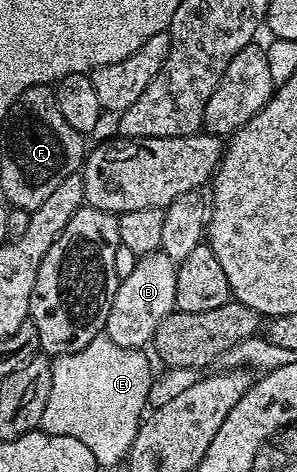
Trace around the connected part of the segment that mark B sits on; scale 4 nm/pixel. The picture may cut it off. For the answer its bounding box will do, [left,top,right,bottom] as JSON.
[103,252,178,348]

